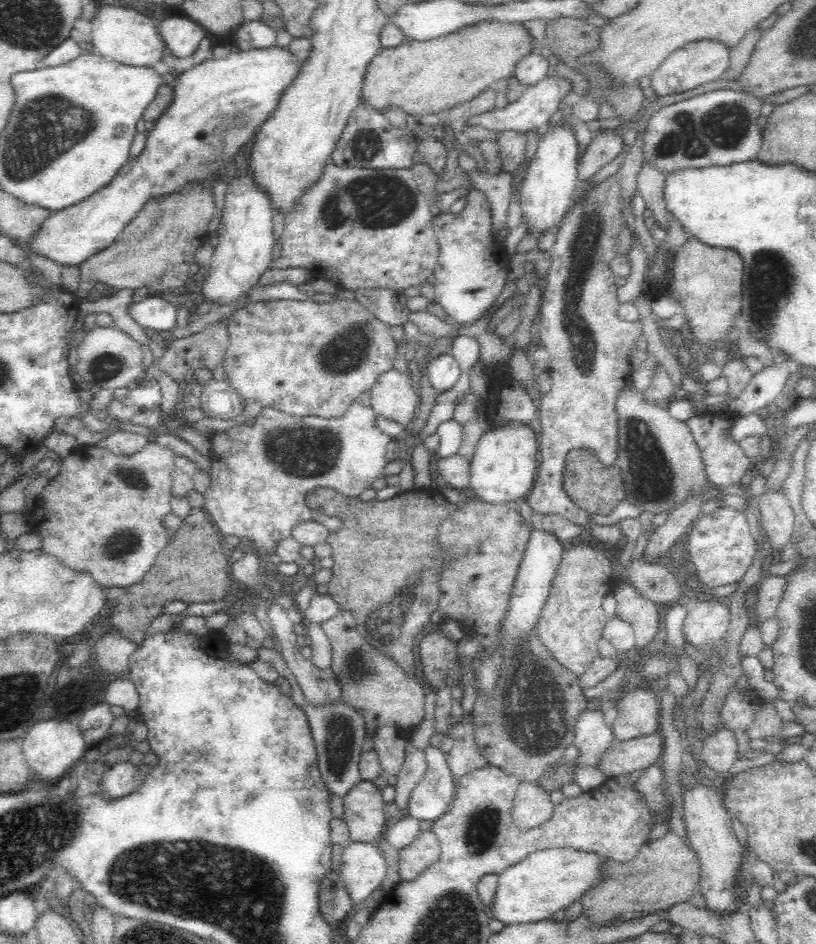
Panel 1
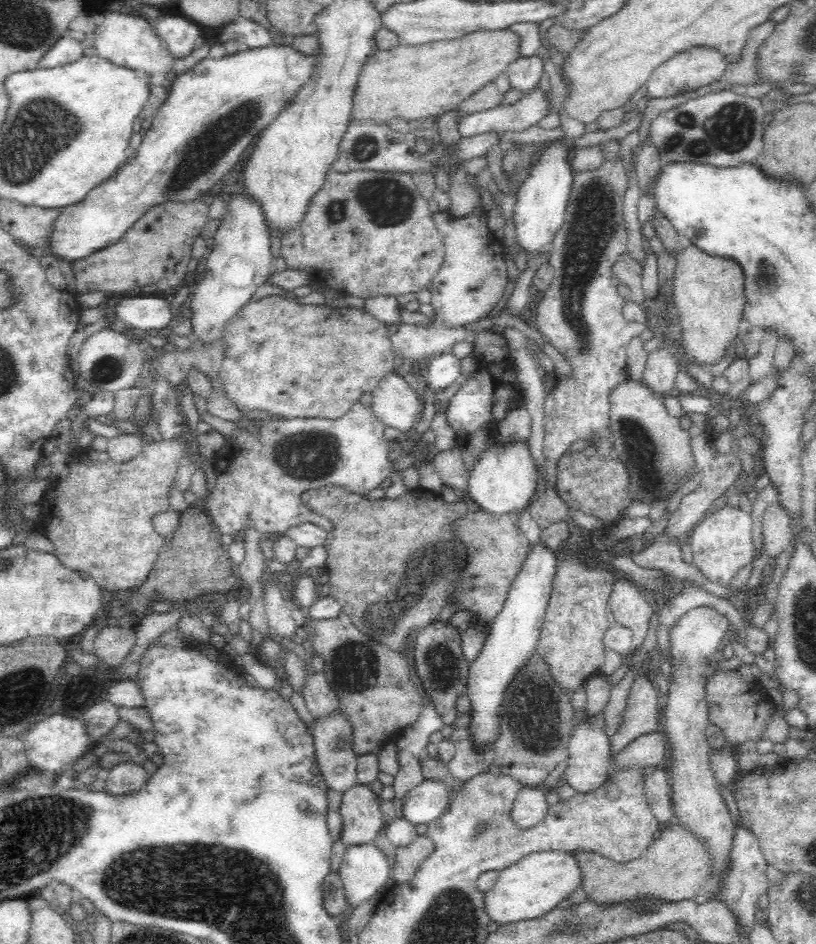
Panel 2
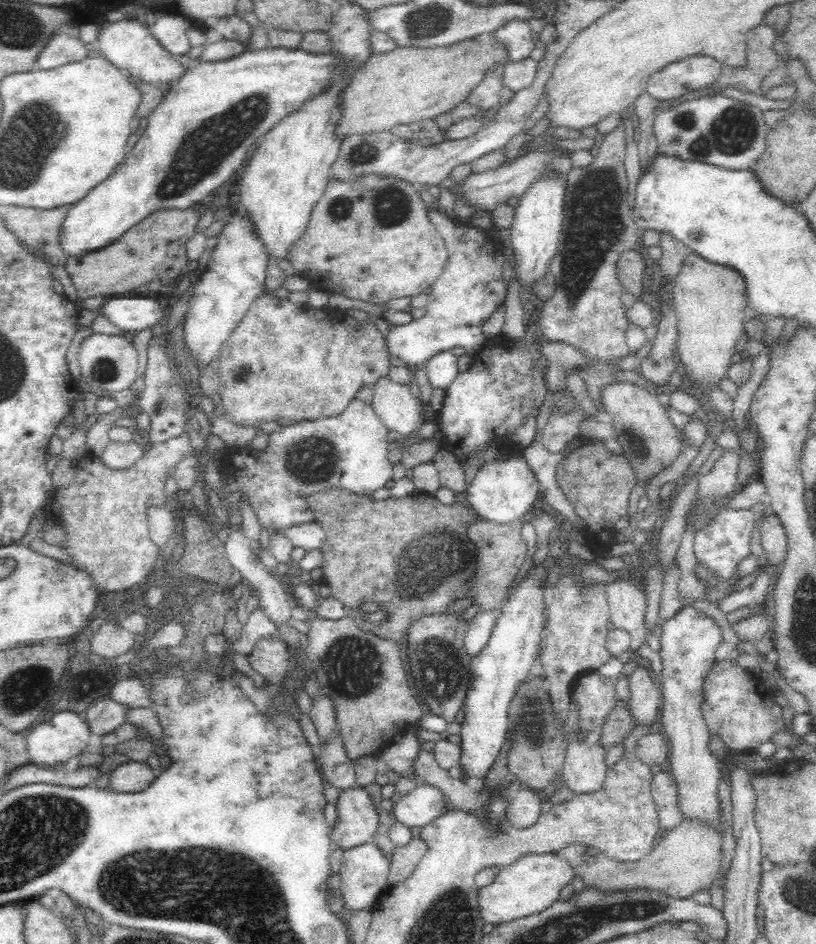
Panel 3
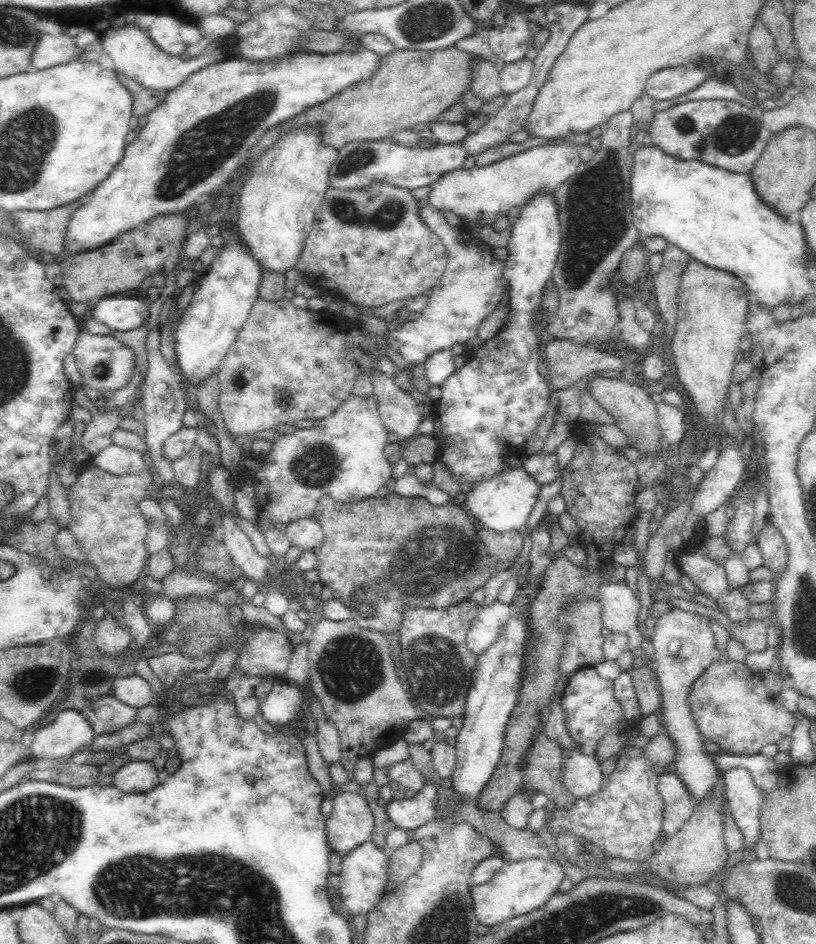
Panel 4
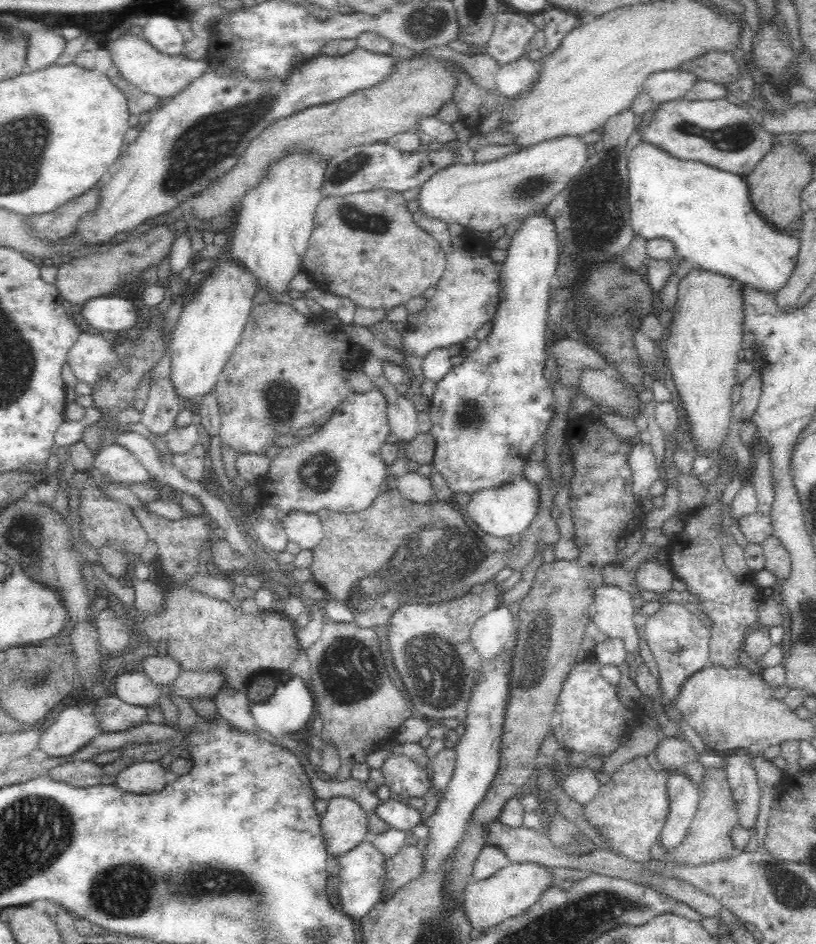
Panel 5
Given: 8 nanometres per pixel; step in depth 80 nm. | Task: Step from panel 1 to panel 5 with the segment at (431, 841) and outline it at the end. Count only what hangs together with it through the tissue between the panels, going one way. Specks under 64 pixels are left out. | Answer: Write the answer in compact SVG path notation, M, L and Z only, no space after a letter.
M404 845L394 856L388 857L381 900L390 898L395 890L416 878L422 872L423 865L424 855L418 845Z

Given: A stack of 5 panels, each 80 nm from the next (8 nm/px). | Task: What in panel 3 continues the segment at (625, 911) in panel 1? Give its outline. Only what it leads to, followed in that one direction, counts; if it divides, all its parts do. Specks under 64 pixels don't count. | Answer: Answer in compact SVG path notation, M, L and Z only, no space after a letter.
M682 820L662 831L658 843L644 858L621 863L612 860L592 846L568 846L558 852L584 880L585 888L604 894L629 893L632 890L653 890L676 899L693 897L700 890L709 889L720 868L721 841L717 834L699 822Z

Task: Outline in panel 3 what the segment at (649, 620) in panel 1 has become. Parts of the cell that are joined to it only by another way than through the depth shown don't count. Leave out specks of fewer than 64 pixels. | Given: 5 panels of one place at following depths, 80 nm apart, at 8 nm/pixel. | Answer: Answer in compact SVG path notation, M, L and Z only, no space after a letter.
M626 575L606 586L610 625L631 635L631 651L646 644L646 597L644 591Z

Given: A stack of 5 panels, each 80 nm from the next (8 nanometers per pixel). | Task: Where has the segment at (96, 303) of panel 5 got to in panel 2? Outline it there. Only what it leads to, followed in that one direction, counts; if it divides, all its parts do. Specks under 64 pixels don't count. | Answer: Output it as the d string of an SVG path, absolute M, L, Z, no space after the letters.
M141 294L138 297L127 299L117 307L120 321L124 319L126 323L144 333L149 330L166 330L173 325L175 317L166 298L160 298L152 294Z

